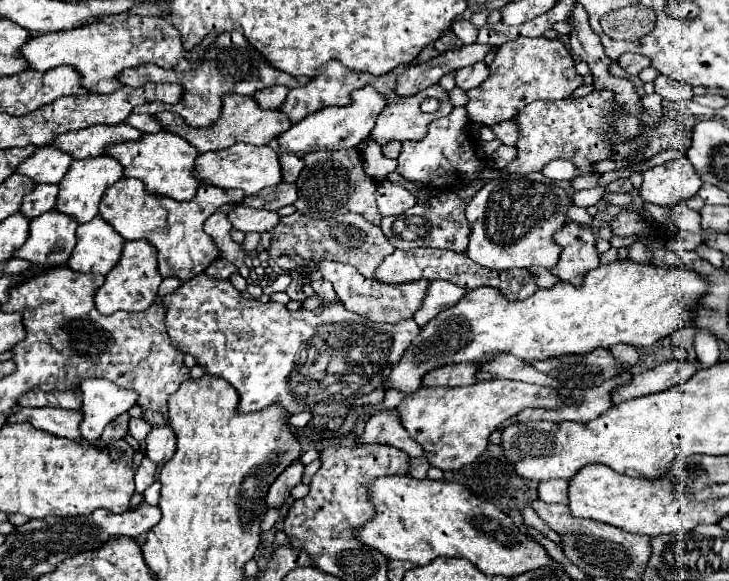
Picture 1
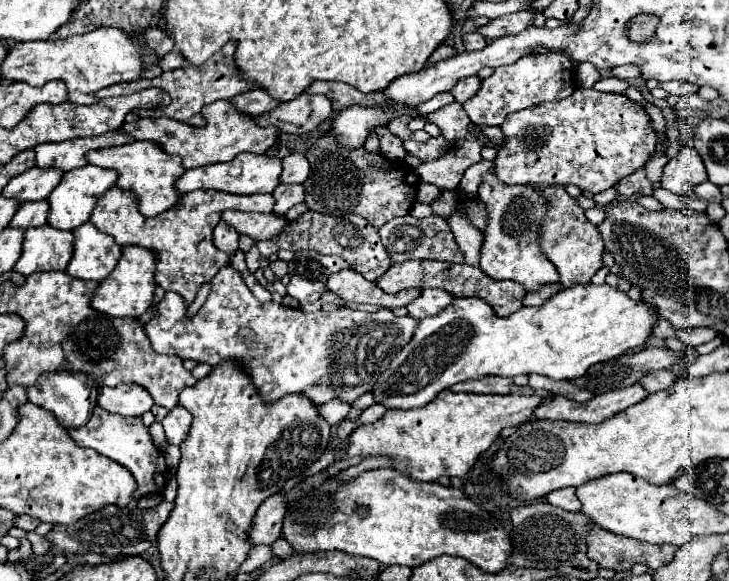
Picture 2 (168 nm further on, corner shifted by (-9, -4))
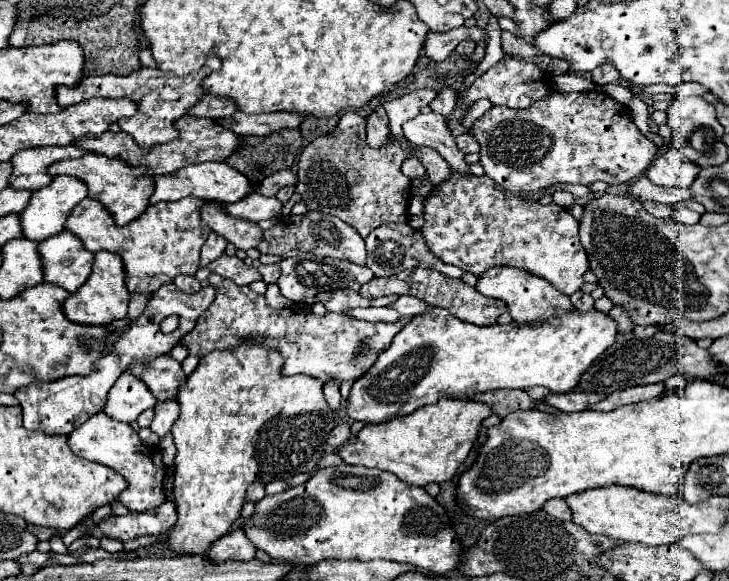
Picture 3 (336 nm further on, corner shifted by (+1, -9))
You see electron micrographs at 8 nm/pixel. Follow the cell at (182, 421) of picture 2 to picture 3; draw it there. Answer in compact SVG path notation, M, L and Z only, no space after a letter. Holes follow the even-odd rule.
M164 400L164 402L156 402L154 404L154 420L150 424L150 428L158 434L164 436L166 432L170 432L172 424L176 422L176 416L180 414L180 406L176 400Z

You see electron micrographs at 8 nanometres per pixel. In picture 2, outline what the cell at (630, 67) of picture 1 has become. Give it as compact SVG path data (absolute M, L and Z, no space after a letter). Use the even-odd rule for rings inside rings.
M622 65L622 67L614 67L612 75L620 77L620 79L640 79L642 71L638 65Z

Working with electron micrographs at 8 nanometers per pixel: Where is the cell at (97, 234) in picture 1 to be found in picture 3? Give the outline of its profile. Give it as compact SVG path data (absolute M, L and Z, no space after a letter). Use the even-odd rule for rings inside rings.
M68 230L38 244L38 252L44 268L44 282L62 286L68 292L76 292L90 276L94 254Z

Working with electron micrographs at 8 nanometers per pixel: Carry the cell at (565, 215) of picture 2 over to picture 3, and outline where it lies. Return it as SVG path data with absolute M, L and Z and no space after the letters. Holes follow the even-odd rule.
M452 170L452 176L434 186L424 200L422 218L424 226L420 231L424 242L428 244L428 250L436 254L436 258L440 258L442 262L458 266L464 272L482 276L488 268L496 266L520 268L548 280L552 286L568 296L580 290L580 286L584 284L582 276L588 270L588 258L578 238L578 220L566 208L554 202L546 206L542 206L540 202L526 202L514 194L500 190L488 176L460 176L460 172Z

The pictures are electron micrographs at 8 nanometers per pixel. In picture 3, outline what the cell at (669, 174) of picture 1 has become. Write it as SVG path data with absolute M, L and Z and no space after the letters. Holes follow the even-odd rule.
M670 148L654 158L654 162L646 170L646 176L654 184L680 188L690 188L690 184L696 180L696 174L698 166L692 164L682 152L676 152L676 148Z

